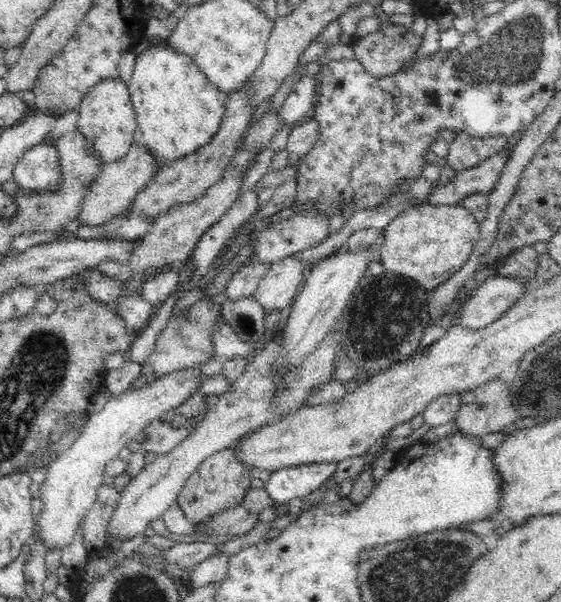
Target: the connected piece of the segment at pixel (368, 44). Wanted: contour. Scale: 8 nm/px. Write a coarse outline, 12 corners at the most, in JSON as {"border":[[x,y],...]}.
{"border":[[411,29],[365,33],[351,44],[377,78],[394,76],[422,43]]}

